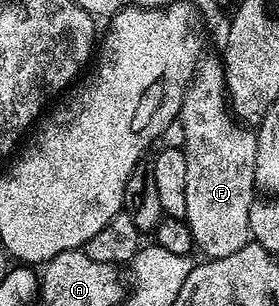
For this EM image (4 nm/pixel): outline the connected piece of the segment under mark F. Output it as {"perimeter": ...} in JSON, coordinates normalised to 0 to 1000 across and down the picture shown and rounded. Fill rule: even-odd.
{"perimeter":[[[731,186],[649,340],[642,402],[663,425],[663,693],[706,817],[746,846],[835,837],[903,788],[892,680],[921,657],[918,428],[860,405],[821,356],[799,203]]]}

